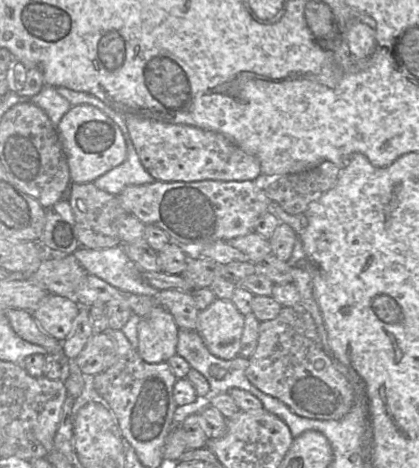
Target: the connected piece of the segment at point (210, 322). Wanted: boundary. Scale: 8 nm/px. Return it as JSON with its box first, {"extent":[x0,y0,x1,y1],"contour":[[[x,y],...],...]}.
{"extent":[196,299,245,360],"contour":[[[215,299],[206,309],[199,311],[196,331],[212,355],[223,360],[230,360],[240,355],[244,324],[245,316],[236,308],[231,299]]]}

